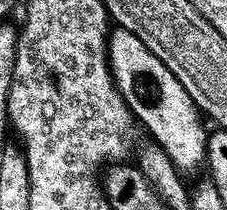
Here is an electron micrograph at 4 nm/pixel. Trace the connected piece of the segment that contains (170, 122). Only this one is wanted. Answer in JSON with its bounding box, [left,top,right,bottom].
[107,28,208,172]

